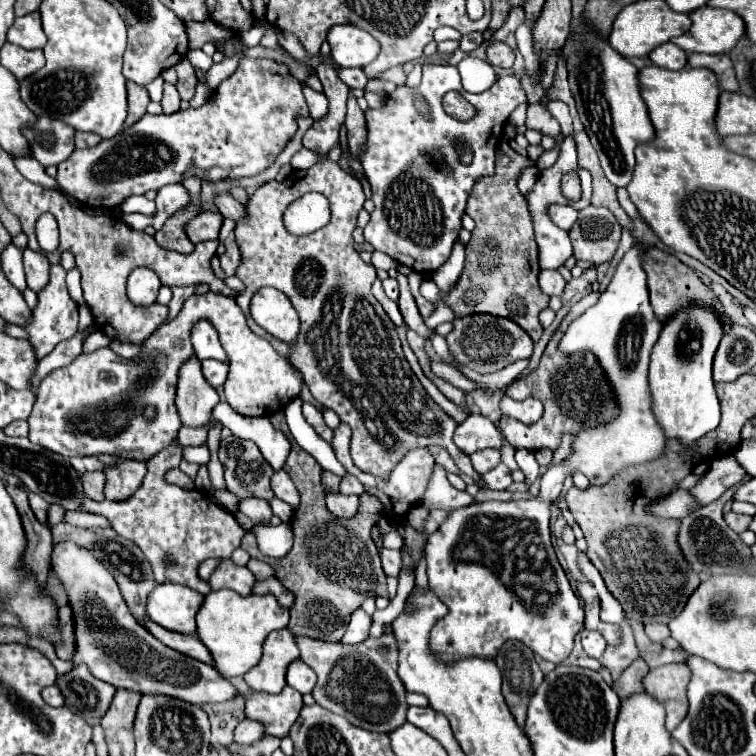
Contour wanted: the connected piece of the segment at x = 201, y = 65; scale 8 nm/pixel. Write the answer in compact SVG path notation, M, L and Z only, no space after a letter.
M193 50L191 54L189 54L189 62L195 66L195 68L199 68L199 70L209 70L211 68L211 64L213 64L213 60L211 60L211 56L207 56L205 52L201 52L201 50Z

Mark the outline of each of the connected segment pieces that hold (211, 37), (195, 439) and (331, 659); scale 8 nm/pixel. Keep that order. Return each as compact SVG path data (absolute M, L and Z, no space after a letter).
M207 18L205 22L189 22L185 24L189 48L201 48L205 42L225 42L233 36L231 30L217 24L215 20Z
M207 422L207 426L201 426L201 428L187 428L183 426L179 436L177 436L177 444L179 448L185 448L185 446L201 446L207 442L207 434L209 430L215 426L215 422Z
M393 632L381 634L379 638L365 638L359 644L305 640L305 636L301 636L297 638L297 646L301 650L301 660L317 672L313 698L319 706L371 732L389 734L407 722L407 690L397 676L399 648Z

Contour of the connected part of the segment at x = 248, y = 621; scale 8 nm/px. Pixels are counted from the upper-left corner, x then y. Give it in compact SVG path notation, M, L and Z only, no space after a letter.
M217 590L205 596L205 604L197 614L197 634L213 654L217 672L225 678L231 678L249 672L263 656L263 642L267 634L285 628L287 622L289 610L283 608L273 594L239 596L233 590Z

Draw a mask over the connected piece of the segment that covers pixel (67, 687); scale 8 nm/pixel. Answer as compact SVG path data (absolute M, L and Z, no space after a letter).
M85 664L59 676L57 686L61 688L67 706L85 718L101 718L115 696L115 688L97 680Z

